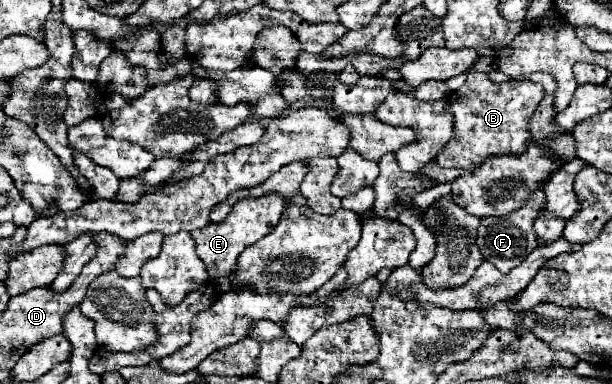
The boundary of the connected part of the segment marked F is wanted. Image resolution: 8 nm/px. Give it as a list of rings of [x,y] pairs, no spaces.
[[[540,184],[540,188],[530,196],[528,204],[524,204],[524,208],[518,208],[516,212],[512,212],[508,216],[482,218],[480,228],[476,232],[476,244],[478,244],[484,260],[494,264],[504,274],[508,274],[512,268],[516,268],[534,248],[540,246],[532,224],[542,208],[544,208],[544,184]]]

